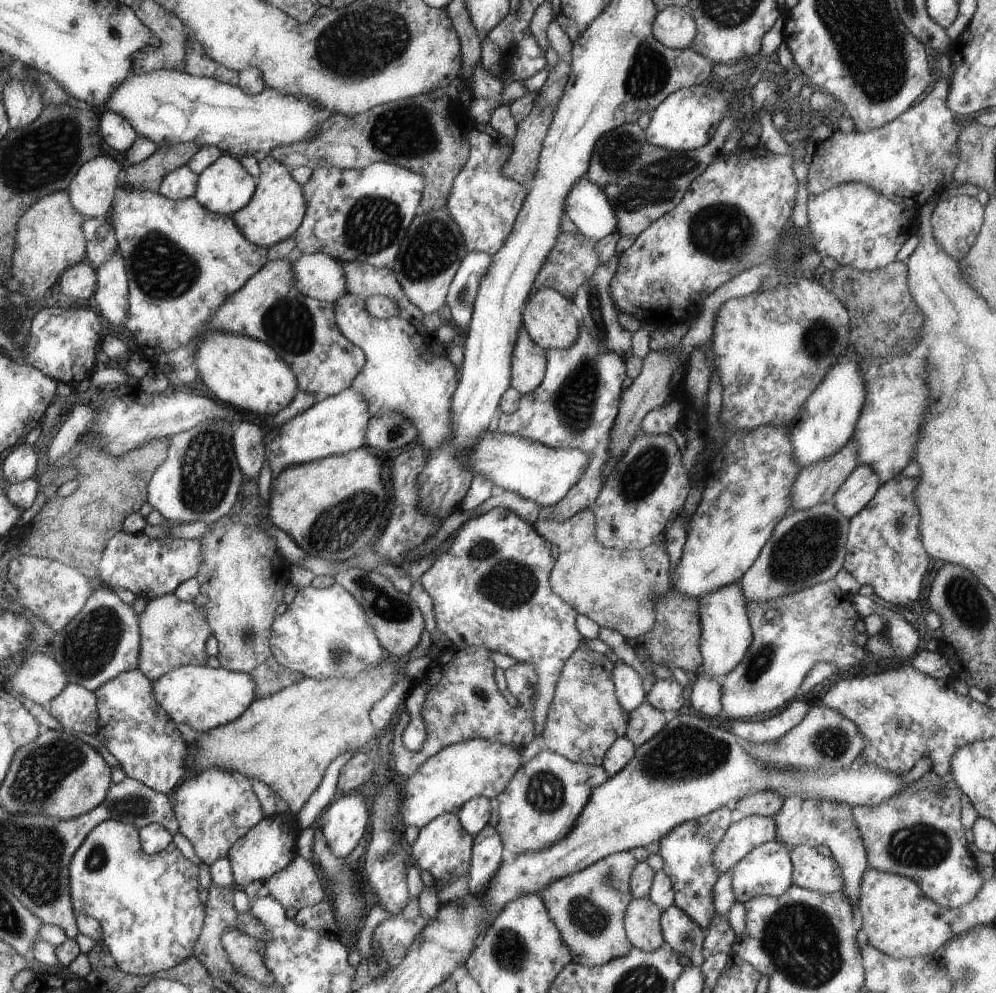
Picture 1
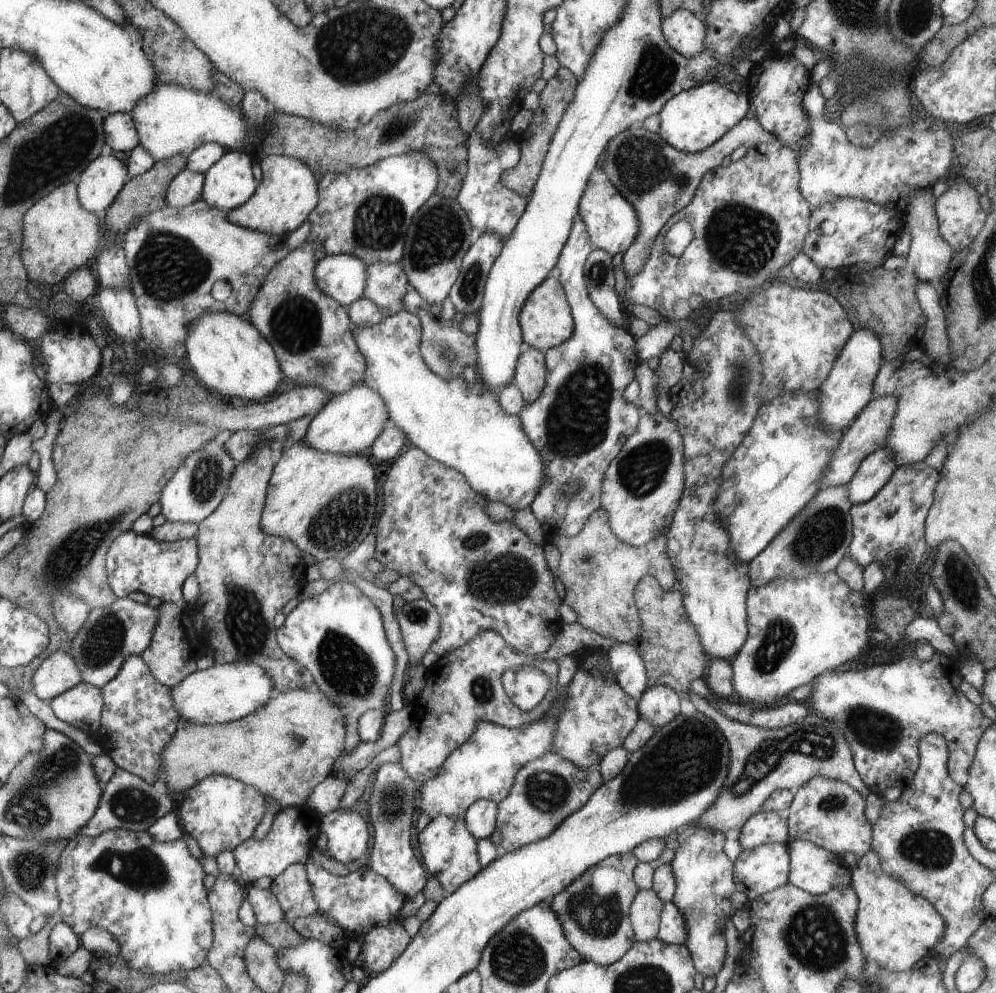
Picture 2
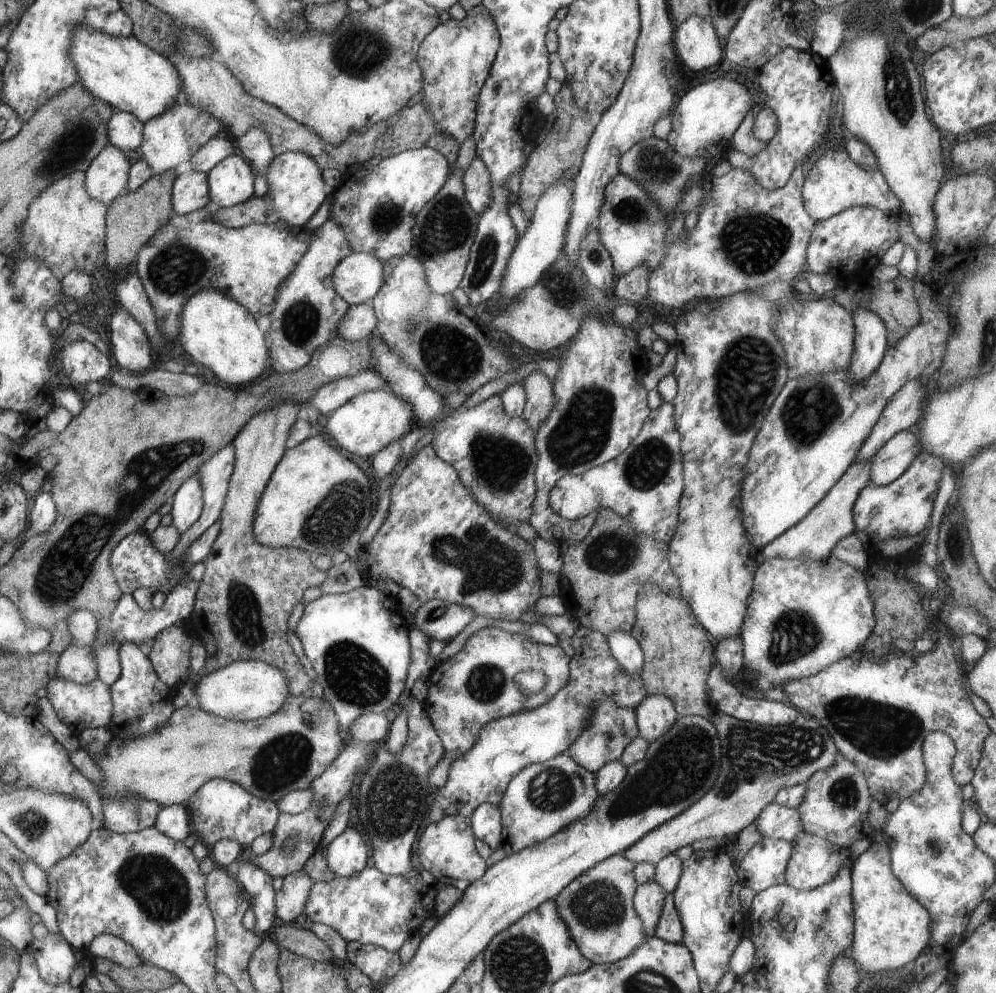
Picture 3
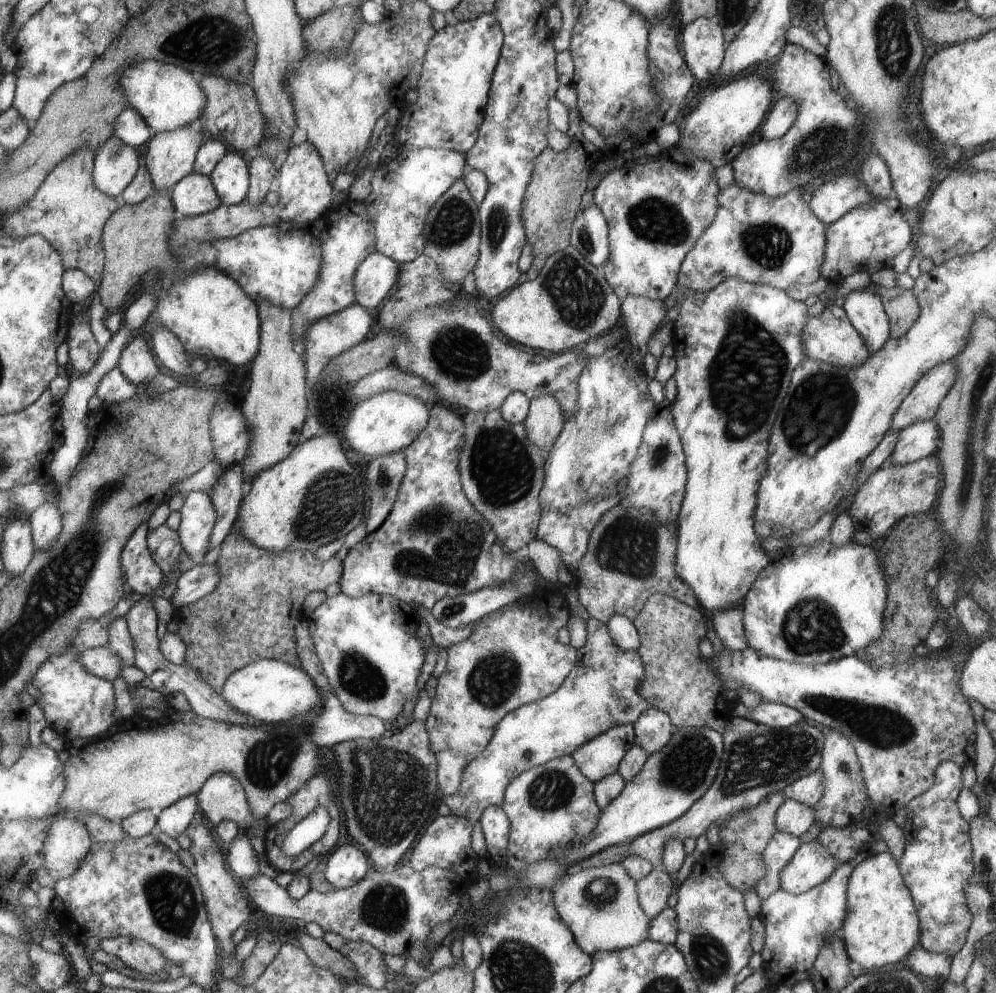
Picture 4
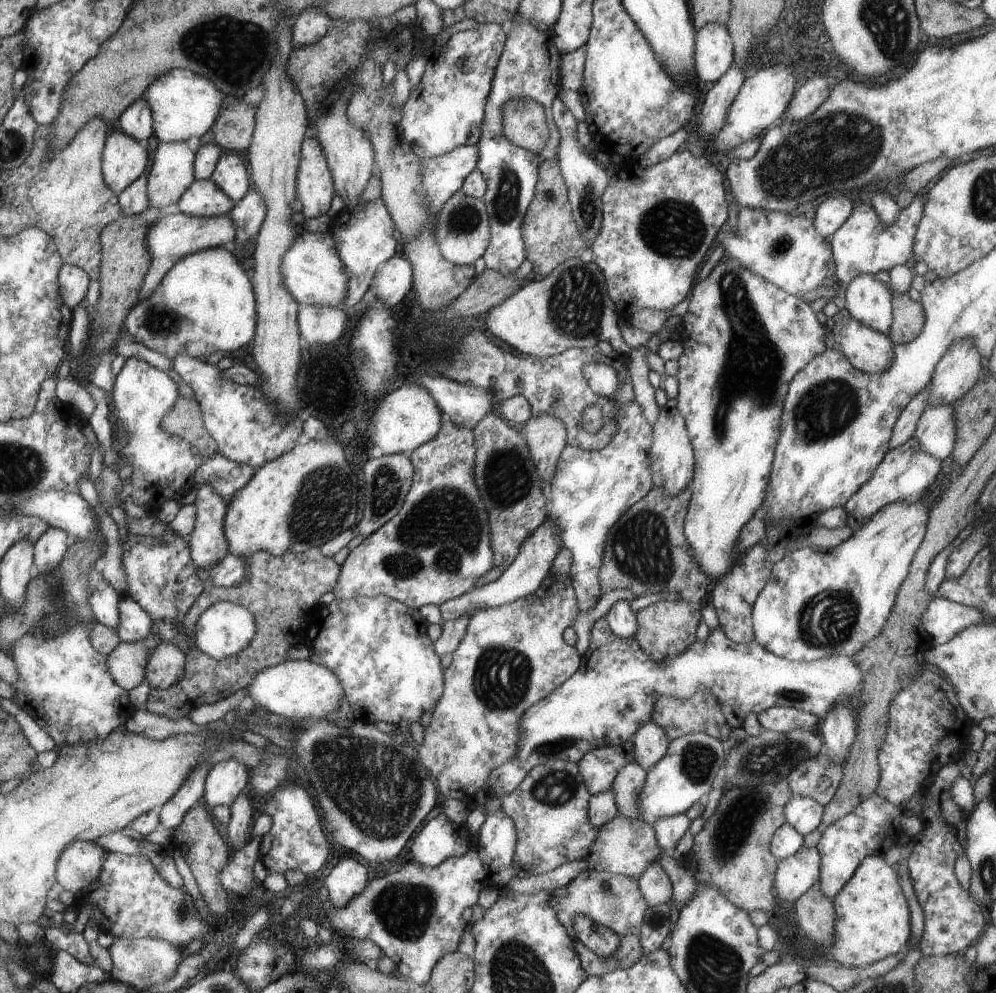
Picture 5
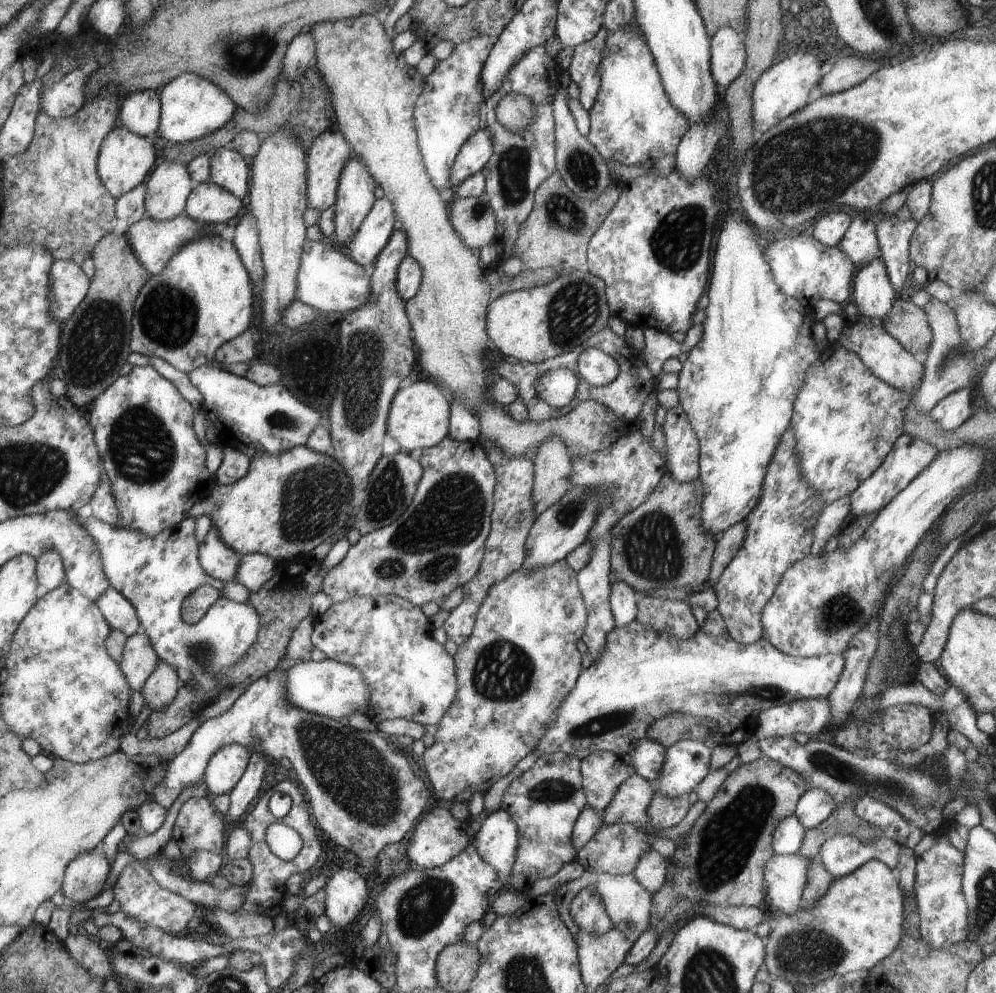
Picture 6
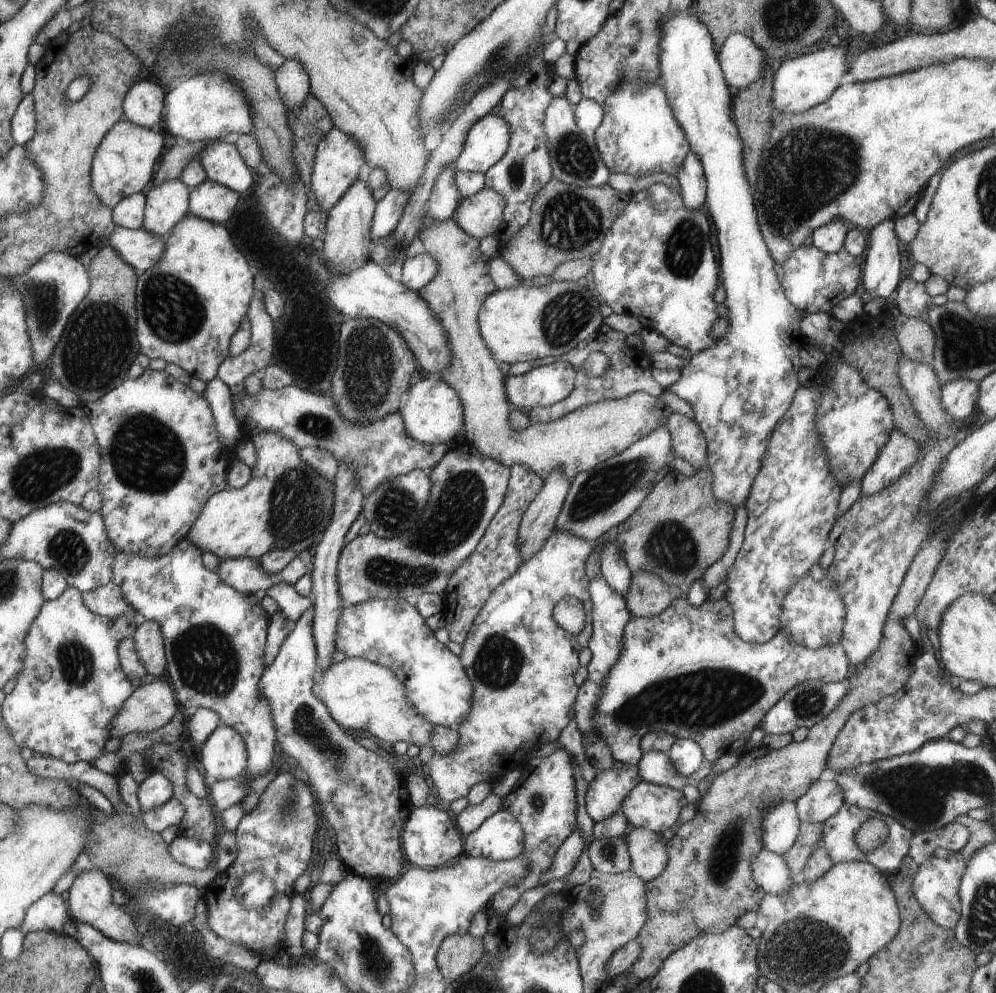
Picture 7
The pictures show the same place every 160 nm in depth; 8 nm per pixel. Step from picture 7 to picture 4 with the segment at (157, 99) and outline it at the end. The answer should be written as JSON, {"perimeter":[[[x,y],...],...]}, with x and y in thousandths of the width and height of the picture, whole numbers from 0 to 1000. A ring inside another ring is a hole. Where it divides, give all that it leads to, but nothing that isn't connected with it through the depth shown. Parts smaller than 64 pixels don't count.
{"perimeter":[[[135,108],[126,109],[116,123],[116,132],[113,137],[122,140],[129,147],[135,147],[136,150],[145,149],[156,136],[154,128],[143,119],[143,116]]]}

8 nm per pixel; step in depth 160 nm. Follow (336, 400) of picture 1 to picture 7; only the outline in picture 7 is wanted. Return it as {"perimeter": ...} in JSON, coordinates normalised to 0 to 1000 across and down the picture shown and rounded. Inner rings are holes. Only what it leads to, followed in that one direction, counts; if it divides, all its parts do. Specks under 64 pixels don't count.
{"perimeter":[[[427,379],[412,389],[411,401],[400,413],[404,417],[406,433],[418,445],[430,448],[457,447],[466,428],[466,415],[460,397],[446,383]]]}

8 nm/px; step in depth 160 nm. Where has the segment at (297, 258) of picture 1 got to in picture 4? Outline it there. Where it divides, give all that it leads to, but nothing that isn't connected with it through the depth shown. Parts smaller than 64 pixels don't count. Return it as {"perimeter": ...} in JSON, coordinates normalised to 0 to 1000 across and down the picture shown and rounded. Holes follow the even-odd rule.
{"perimeter":[[[379,252],[359,267],[355,288],[359,306],[365,310],[382,310],[396,294],[401,266]]]}

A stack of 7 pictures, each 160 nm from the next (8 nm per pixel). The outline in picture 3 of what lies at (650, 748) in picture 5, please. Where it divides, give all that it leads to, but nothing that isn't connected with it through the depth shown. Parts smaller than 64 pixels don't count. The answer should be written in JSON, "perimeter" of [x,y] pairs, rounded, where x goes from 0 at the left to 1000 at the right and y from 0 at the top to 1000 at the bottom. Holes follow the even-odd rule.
{"perimeter":[[[651,700],[638,713],[642,740],[652,749],[661,745],[681,723],[677,708],[665,700]]]}

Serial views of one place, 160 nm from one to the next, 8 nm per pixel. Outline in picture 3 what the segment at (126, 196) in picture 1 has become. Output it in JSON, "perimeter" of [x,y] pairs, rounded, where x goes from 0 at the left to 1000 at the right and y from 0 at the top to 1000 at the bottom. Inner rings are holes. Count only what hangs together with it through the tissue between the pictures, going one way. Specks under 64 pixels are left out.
{"perimeter":[[[214,206],[194,215],[177,217],[171,221],[155,238],[144,248],[136,264],[137,272],[149,294],[150,303],[154,307],[162,332],[168,344],[177,344],[181,338],[182,318],[191,299],[197,298],[203,291],[219,291],[238,301],[252,317],[258,321],[262,332],[266,335],[272,329],[272,314],[278,303],[279,291],[289,282],[295,269],[302,263],[303,257],[310,251],[313,243],[313,233],[307,228],[300,230],[288,229],[280,232],[277,225],[262,227],[253,225],[238,231],[223,228],[215,222]]]}

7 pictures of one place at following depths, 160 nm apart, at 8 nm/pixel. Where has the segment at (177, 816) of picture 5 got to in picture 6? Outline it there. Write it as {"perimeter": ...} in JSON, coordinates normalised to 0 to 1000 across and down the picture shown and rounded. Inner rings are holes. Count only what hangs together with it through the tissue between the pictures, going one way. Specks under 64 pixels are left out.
{"perimeter":[[[313,619],[302,624],[290,647],[289,658],[283,663],[283,667],[280,667],[279,673],[251,688],[247,696],[225,719],[208,725],[197,734],[185,755],[170,765],[165,790],[155,795],[154,806],[169,814],[179,804],[184,794],[200,790],[209,766],[220,753],[241,748],[248,751],[249,755],[259,754],[280,766],[282,763],[291,765],[299,785],[306,792],[316,830],[329,840],[333,848],[355,858],[365,874],[377,874],[380,870],[378,866],[381,866],[386,852],[402,848],[408,840],[412,840],[412,836],[416,836],[420,824],[430,816],[430,804],[434,800],[427,793],[425,785],[416,780],[416,774],[401,754],[390,748],[388,743],[383,743],[380,736],[377,739],[360,736],[347,727],[315,720],[290,706],[287,695],[288,677],[297,668],[312,665],[313,638],[316,631],[317,622]]]}

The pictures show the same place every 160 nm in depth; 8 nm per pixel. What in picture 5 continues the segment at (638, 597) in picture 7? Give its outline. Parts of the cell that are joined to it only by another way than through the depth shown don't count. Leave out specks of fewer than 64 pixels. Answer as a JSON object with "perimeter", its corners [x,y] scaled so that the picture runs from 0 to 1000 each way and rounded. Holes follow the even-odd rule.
{"perimeter":[[[662,605],[640,616],[641,634],[636,640],[658,666],[664,666],[687,657],[700,646],[700,630],[705,624],[703,608],[682,605]]]}

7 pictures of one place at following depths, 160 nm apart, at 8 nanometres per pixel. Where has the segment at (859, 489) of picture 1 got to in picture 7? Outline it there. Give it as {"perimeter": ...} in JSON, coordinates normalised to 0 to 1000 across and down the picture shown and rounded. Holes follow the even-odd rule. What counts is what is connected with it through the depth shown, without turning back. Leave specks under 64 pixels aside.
{"perimeter":[[[958,383],[945,389],[945,407],[950,419],[957,424],[968,424],[980,411],[983,385]]]}

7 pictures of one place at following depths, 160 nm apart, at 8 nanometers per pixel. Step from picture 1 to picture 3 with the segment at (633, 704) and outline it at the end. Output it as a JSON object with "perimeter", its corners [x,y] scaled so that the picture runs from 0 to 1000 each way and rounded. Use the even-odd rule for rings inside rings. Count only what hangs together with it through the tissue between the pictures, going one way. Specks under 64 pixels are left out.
{"perimeter":[[[614,635],[609,641],[614,661],[635,679],[644,679],[647,658],[641,646],[627,635]]]}

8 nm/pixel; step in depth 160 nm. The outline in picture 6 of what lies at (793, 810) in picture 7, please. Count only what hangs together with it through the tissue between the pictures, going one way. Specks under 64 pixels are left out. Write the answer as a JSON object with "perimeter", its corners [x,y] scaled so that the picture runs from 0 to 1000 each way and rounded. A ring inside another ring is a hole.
{"perimeter":[[[798,820],[785,825],[775,841],[775,854],[779,861],[799,861],[809,835]]]}

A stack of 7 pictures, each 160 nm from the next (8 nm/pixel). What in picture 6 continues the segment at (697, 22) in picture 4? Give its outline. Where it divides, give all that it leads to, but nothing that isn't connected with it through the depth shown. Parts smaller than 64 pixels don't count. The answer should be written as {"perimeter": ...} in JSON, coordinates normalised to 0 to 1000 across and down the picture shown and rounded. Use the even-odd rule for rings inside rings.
{"perimeter":[[[725,27],[714,36],[714,74],[724,91],[743,77],[749,55],[744,34],[735,27]]]}

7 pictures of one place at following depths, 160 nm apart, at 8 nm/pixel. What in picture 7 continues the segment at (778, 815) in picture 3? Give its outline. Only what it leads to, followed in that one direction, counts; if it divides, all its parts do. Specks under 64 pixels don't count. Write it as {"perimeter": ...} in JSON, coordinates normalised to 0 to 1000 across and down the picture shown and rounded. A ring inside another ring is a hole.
{"perimeter":[[[822,784],[798,810],[804,828],[826,830],[847,812],[847,798],[839,788]]]}

